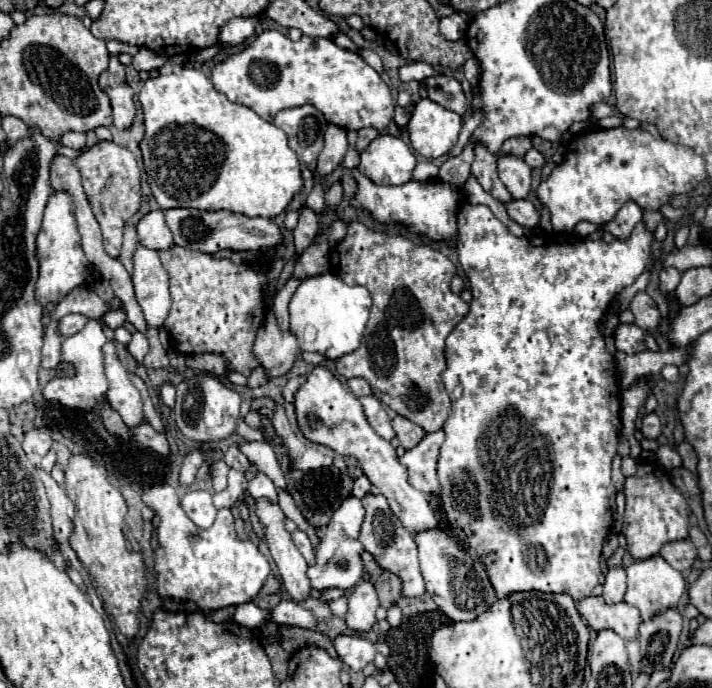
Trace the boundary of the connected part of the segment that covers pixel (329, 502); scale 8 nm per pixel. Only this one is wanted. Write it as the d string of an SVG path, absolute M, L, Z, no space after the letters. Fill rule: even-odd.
M335 466L311 472L299 468L287 470L287 492L311 528L327 526L341 500L351 496L351 492L341 492L341 486L343 474Z

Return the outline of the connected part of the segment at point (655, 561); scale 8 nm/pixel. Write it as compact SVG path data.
M659 554L645 558L645 560L635 560L629 568L627 568L627 594L625 594L625 602L639 608L641 618L649 620L655 614L677 606L679 598L685 594L687 584L681 576L679 570L675 570L673 566L669 566Z

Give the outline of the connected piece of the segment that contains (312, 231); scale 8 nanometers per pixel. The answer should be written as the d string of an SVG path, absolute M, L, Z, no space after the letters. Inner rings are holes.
M301 206L301 210L299 210L299 222L297 222L295 230L293 230L297 254L303 252L315 240L317 232L319 232L319 218L317 218L317 214L311 208Z

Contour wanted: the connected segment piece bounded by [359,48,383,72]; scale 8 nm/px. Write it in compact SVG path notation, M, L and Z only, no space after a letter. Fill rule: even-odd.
M361 48L359 50L359 54L361 54L361 58L371 66L371 68L375 68L377 72L383 72L383 64L381 64L381 58L373 52L373 50L367 50L367 48Z

